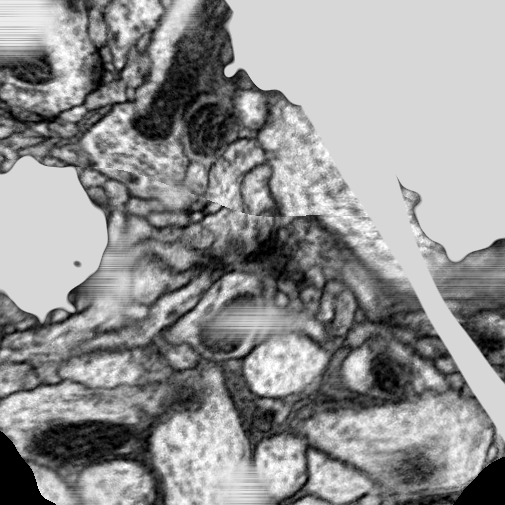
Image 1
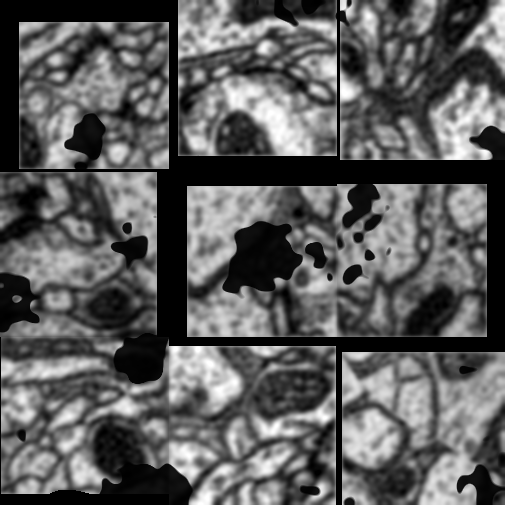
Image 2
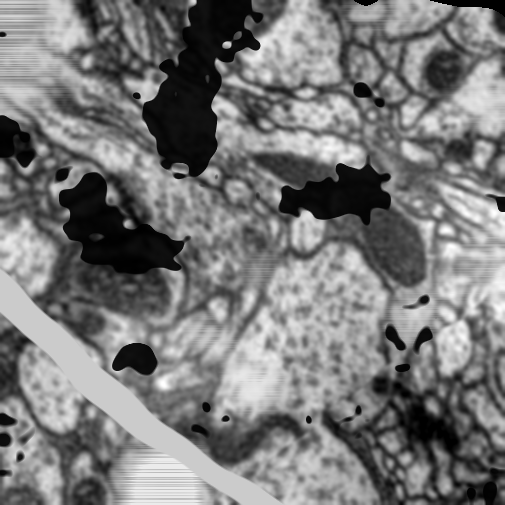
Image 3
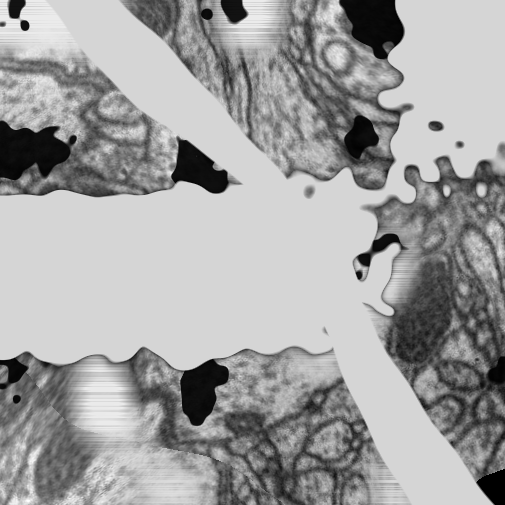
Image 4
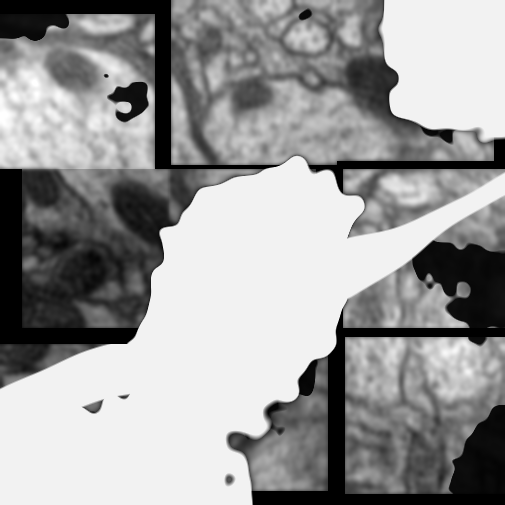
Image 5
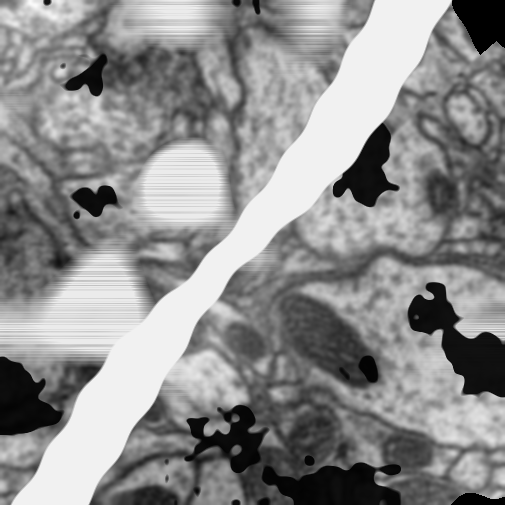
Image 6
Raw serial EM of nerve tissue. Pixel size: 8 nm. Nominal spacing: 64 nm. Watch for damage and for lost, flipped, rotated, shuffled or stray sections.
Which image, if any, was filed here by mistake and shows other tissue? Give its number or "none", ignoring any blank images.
none

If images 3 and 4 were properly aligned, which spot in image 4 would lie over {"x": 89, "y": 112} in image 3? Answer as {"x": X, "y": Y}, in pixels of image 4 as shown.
{"x": 210, "y": 35}

